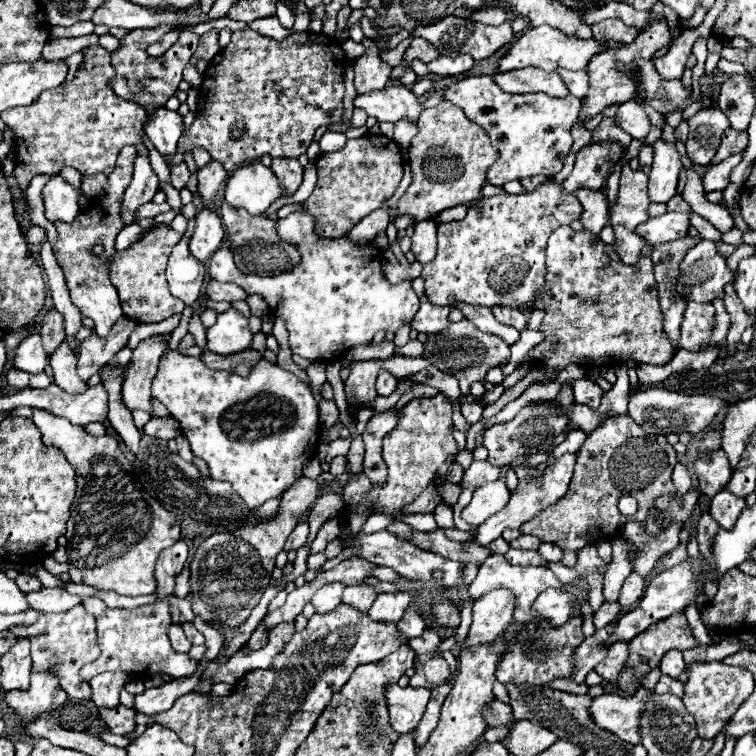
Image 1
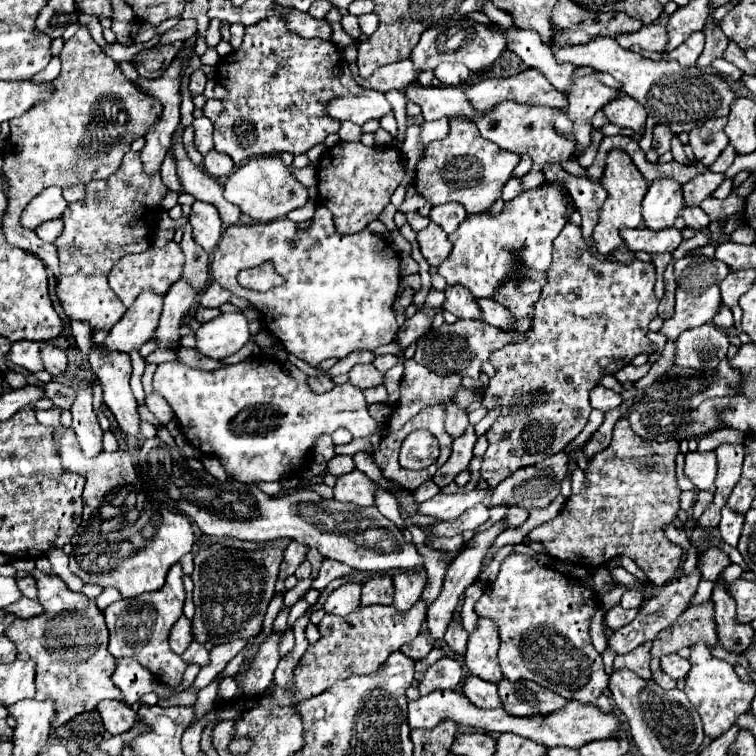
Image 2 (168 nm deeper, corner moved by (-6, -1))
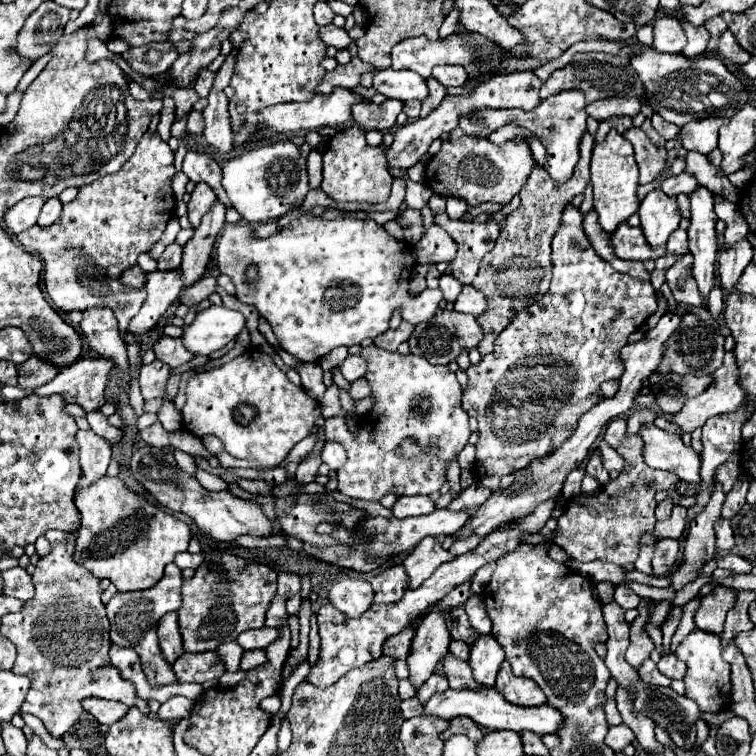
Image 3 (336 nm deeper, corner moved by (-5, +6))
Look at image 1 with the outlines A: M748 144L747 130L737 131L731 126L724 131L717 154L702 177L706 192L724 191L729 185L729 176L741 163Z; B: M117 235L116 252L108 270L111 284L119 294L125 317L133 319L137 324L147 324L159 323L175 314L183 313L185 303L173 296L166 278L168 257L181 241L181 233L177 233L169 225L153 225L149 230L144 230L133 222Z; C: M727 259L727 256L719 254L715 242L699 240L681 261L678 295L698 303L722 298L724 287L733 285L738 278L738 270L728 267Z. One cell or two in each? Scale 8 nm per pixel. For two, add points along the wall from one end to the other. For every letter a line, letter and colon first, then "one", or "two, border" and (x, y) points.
A: two, border (741, 154), (731, 154), (727, 158), (712, 164)
B: two, border (146, 230), (126, 248), (116, 251)
C: one

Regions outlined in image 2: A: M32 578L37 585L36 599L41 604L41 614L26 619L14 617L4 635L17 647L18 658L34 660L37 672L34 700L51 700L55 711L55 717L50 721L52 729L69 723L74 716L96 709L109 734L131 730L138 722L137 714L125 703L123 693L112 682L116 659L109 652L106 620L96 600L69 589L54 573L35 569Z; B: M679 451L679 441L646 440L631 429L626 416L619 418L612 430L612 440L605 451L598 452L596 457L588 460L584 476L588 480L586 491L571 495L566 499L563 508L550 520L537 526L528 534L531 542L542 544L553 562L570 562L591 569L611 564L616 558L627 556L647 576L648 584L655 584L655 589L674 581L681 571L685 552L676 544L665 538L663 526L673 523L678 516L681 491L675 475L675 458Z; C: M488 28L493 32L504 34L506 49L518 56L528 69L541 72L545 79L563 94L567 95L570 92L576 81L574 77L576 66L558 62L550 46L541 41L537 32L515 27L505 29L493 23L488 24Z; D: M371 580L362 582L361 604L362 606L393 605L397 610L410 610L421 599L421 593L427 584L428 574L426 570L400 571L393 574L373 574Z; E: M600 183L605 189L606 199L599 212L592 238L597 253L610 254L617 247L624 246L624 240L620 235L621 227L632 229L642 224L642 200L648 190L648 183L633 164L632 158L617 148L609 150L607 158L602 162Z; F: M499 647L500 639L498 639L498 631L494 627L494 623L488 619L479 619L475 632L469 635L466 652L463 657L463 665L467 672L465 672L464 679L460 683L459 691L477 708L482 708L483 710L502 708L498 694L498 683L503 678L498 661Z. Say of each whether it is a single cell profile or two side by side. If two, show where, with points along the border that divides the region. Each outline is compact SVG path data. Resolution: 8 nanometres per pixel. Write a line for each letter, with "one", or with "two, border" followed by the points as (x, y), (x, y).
A: two, border (123, 701), (103, 699), (96, 708)
B: one
C: one
D: two, border (393, 574), (391, 577), (393, 583), (392, 604)
E: one
F: two, border (467, 672), (472, 672), (482, 679), (497, 683)

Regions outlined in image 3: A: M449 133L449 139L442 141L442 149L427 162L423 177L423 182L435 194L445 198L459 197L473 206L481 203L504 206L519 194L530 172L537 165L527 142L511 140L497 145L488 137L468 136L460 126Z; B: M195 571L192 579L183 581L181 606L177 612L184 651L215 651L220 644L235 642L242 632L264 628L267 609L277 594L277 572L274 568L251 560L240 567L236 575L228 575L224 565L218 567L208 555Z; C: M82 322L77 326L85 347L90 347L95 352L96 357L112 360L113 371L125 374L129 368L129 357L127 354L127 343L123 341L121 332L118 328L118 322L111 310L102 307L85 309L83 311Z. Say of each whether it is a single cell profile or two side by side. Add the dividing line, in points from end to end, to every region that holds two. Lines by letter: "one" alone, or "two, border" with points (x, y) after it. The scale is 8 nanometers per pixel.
A: one
B: one
C: one

